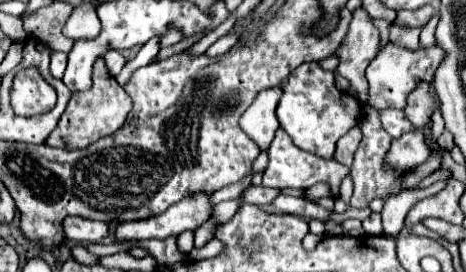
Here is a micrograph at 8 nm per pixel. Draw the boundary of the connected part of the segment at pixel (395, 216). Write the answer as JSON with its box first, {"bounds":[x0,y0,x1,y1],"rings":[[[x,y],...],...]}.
{"bounds":[381,179,449,235],"rings":[[[449,179],[437,181],[437,183],[433,183],[433,185],[425,187],[425,189],[405,189],[405,191],[401,191],[399,195],[389,197],[389,199],[385,201],[383,211],[381,211],[381,217],[383,217],[383,233],[393,235],[395,231],[399,231],[399,229],[403,227],[403,223],[405,223],[407,211],[409,211],[417,201],[421,201],[421,199],[425,199],[425,197],[431,197],[431,195],[439,193],[441,189],[445,189],[447,181],[449,181]]]}

